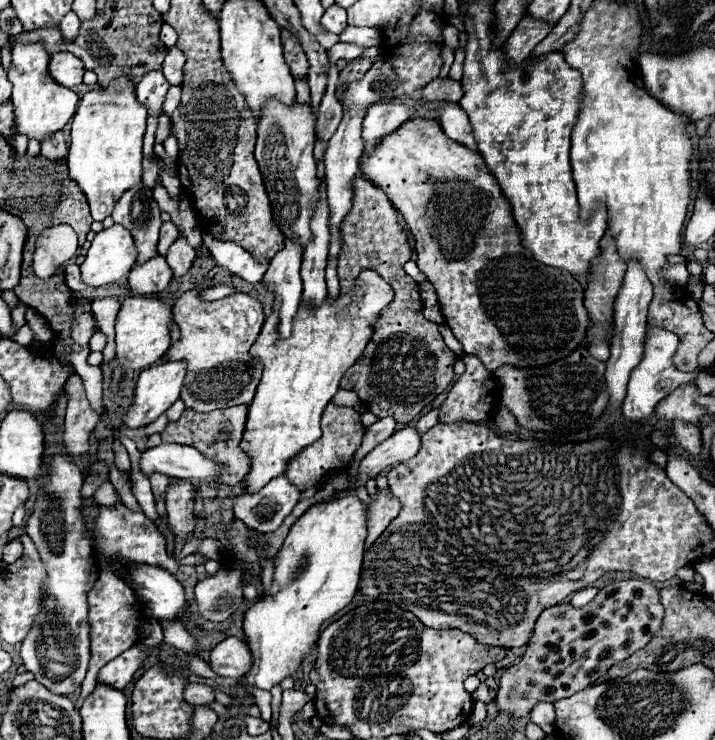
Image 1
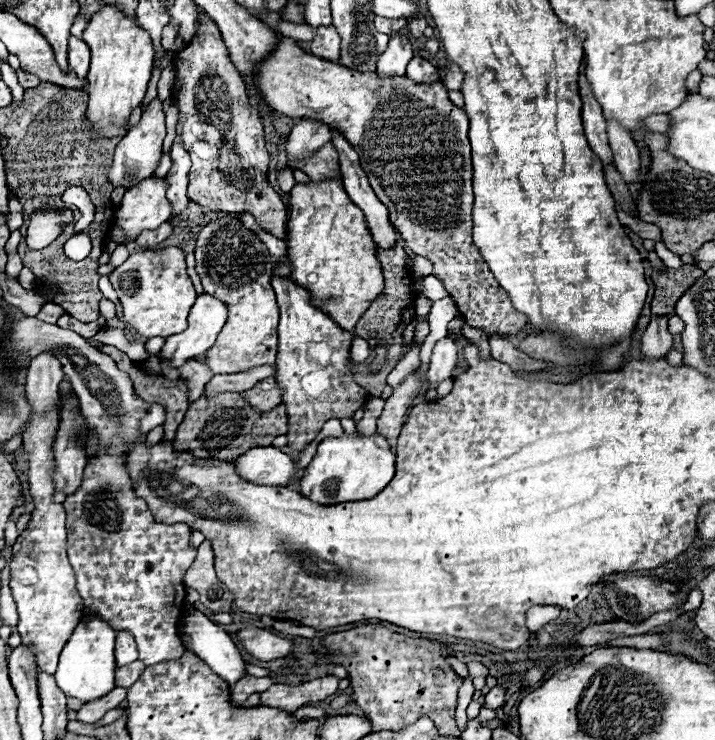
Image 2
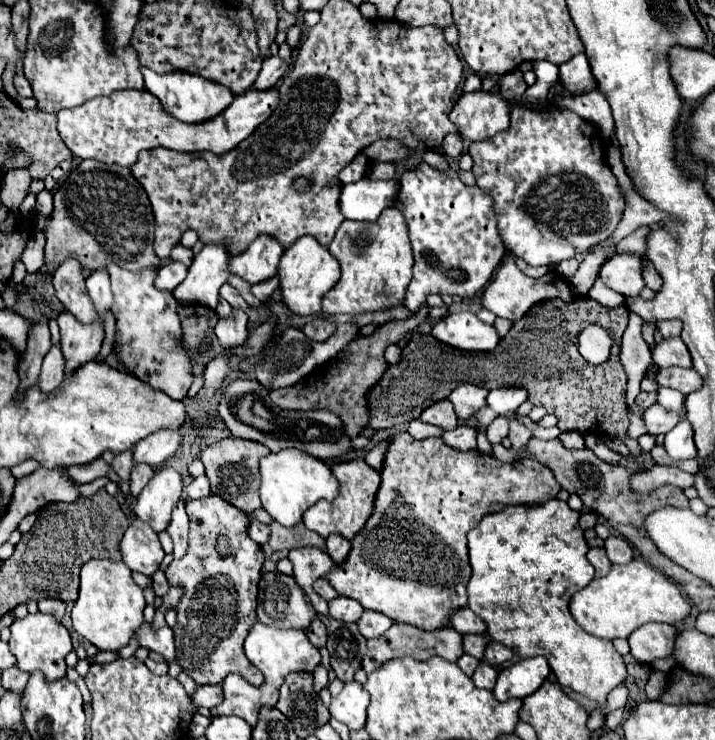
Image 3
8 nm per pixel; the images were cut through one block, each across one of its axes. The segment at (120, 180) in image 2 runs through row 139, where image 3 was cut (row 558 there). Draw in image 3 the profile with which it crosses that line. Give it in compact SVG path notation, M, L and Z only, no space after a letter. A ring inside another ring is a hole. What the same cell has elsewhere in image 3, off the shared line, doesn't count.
M134 518L128 526L120 542L120 550L126 566L146 576L152 576L164 560L164 550L160 546L158 534L150 530L150 526L146 526L146 522L140 518Z

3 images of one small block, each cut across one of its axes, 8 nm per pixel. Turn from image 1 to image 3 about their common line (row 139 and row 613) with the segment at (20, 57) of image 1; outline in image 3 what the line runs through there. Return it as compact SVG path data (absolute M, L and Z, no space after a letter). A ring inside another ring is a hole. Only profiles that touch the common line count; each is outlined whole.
M28 614L26 618L16 618L10 626L12 638L10 638L10 650L18 658L18 668L24 672L42 670L46 680L58 680L66 676L66 654L72 652L72 638L70 632L56 620L50 618L50 614Z

